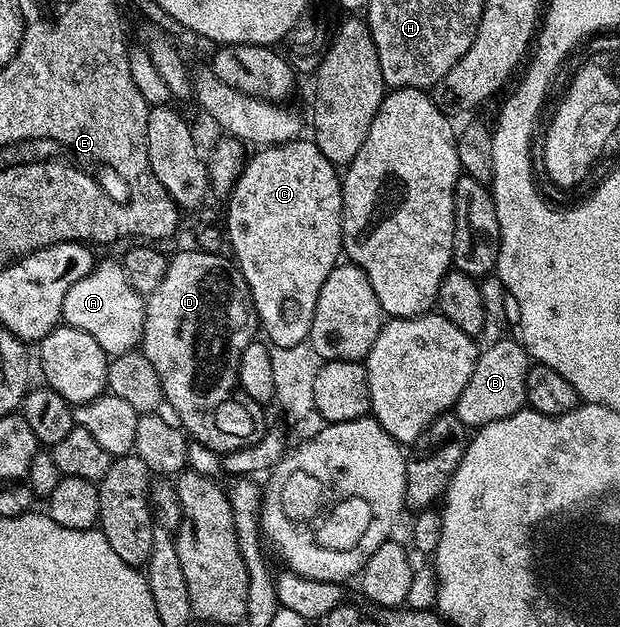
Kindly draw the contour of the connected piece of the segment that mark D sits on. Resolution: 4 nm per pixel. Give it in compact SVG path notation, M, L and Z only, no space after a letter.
M198 247L186 249L167 260L160 287L149 293L145 303L140 352L152 367L156 367L162 396L165 404L174 408L177 424L195 442L204 440L206 433L218 433L214 437L214 449L218 455L259 441L268 429L266 417L262 414L265 412L263 406L248 399L246 392L238 386L238 364L240 355L244 355L244 347L255 340L260 326L250 288L237 264L222 253L204 253Z

